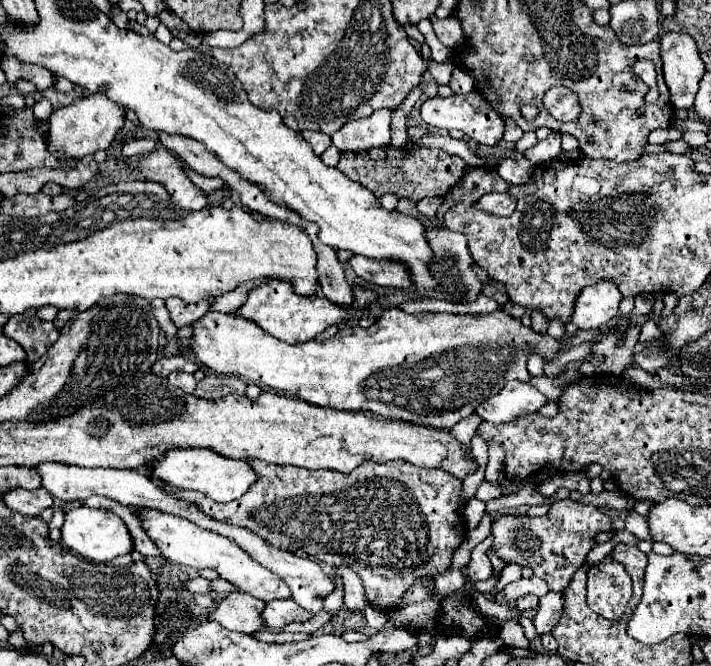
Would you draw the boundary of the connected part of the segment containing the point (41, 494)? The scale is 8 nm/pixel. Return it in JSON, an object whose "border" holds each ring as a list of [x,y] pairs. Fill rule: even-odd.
{"border":[[[13,488],[13,490],[5,492],[1,498],[9,510],[23,514],[23,516],[39,516],[45,508],[53,506],[51,494],[47,494],[47,490],[43,490],[43,488],[37,488],[31,492],[23,490],[23,488]]]}

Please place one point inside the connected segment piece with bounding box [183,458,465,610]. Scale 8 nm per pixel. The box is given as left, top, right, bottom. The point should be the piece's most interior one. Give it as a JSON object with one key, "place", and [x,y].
{"place":[392,522]}

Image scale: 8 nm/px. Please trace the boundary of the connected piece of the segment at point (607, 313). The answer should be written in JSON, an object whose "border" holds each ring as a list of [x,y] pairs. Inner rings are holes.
{"border":[[[601,280],[597,284],[591,284],[581,290],[575,302],[575,312],[571,316],[571,322],[579,330],[601,328],[619,314],[621,298],[623,296],[619,294],[617,284],[611,280]]]}

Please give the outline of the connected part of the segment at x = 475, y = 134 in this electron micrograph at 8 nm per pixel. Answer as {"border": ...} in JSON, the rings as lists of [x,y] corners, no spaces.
{"border":[[[477,90],[465,96],[461,94],[461,96],[451,96],[451,98],[441,98],[441,96],[429,98],[421,106],[421,118],[429,128],[443,128],[449,132],[461,130],[471,140],[479,144],[487,144],[487,146],[495,146],[503,138],[503,118],[499,118],[497,110],[491,108],[491,104]]]}

